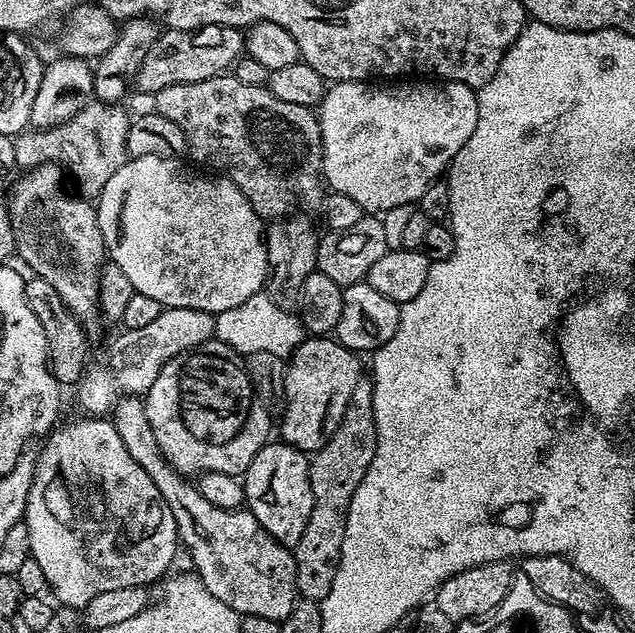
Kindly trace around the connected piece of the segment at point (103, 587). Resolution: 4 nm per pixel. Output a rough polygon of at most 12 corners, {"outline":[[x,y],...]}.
{"outline":[[102,415],[59,424],[24,524],[75,611],[180,553],[156,483]]}

